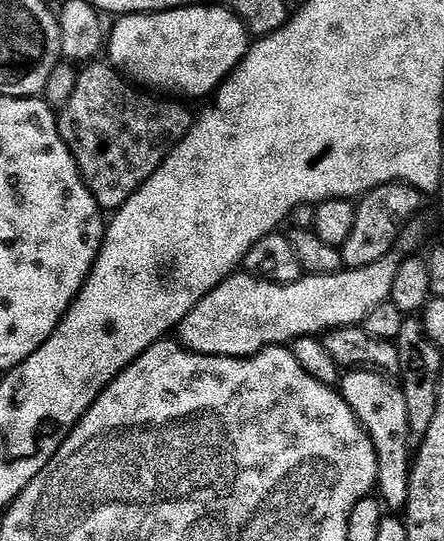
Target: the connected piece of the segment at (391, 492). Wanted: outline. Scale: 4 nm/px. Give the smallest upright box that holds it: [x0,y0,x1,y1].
[337,368,413,511]

